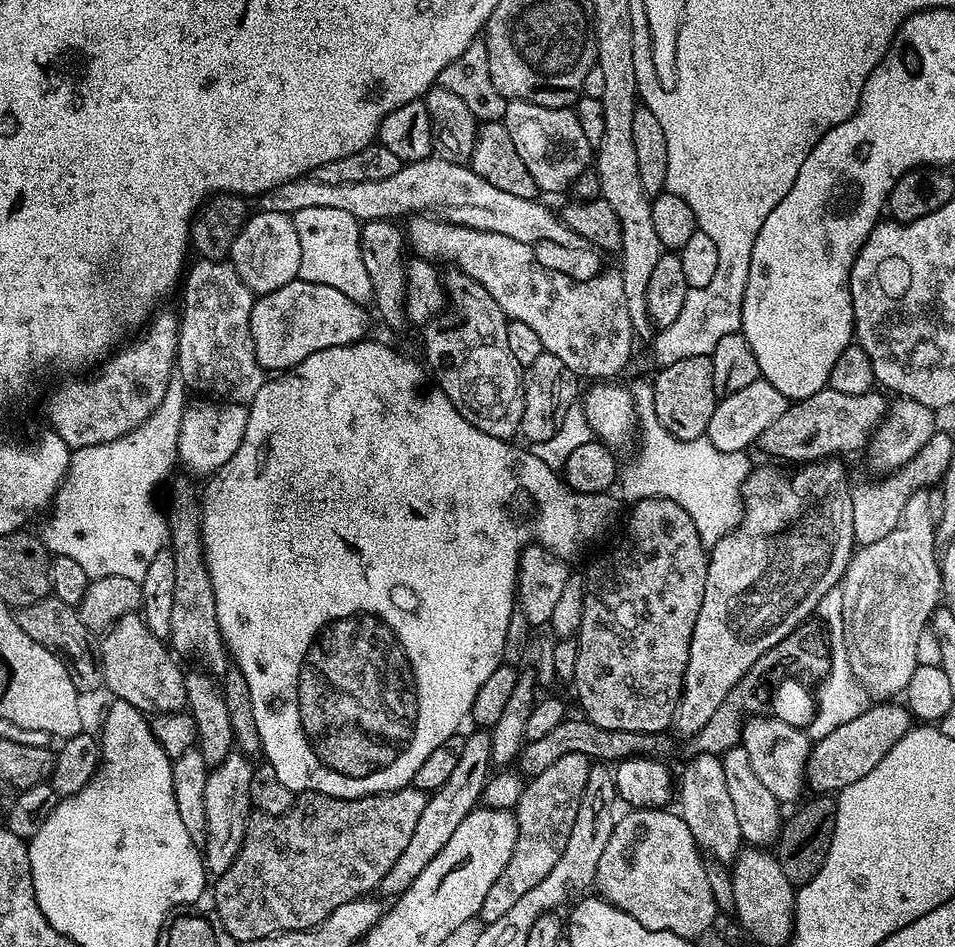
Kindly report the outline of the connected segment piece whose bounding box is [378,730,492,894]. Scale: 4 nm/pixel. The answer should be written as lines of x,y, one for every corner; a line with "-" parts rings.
472,730
472,733
467,733
464,736
462,754
454,766
454,774
450,774
448,781
429,795
426,810
422,810
422,818
418,818
418,826
410,838
410,846
406,846
406,850
402,850
398,862
394,862
394,866
390,866
390,874
386,874
382,878
378,887
380,892
402,893
410,886
410,882
414,882
414,878
418,878
418,874
422,874
422,870
426,870
430,858
434,858
434,854
438,854
438,850
442,850
442,846
446,846
446,842
450,842
450,838
454,835
454,830
458,830
462,818
466,818
466,814
470,814
481,803
491,764
492,755
490,754
488,732

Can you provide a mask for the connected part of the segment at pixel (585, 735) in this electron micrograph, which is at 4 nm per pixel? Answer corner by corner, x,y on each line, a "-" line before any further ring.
565,718
546,734
546,738
529,740
525,743
519,757
518,768
525,777
531,778
542,774
542,770
554,766
558,758
571,752
581,752
584,756
596,762
619,762
628,760
632,756
652,758
657,755
656,751
664,744
664,736
659,732
631,732
630,730
602,730
595,728
586,718
572,720

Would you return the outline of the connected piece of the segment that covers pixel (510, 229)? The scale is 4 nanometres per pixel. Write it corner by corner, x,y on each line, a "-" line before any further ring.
439,158
414,160
405,163
398,174
390,178
382,178
378,182
318,182
311,175
300,176
296,180
287,180
274,190
264,192
255,197
255,207
262,212
277,212
292,216
300,210
311,207
346,210
359,222
369,220
389,220
396,216
411,217
413,214
431,214
439,219
448,220
452,224
461,224
474,230
486,230
494,234
506,234
506,238
514,238
514,242
528,244
533,250
544,247
556,256
543,257
544,265
550,270
558,270
576,280
591,280
601,275
600,249
586,238
574,234
564,225
563,219
556,216
540,204
539,199
527,200
515,194
506,194
506,190
498,190
498,186
490,186
486,178
482,178
468,164
455,165

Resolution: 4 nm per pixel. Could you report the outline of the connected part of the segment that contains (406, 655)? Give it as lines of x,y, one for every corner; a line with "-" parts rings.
365,338
365,339
362,339
362,340
359,340
359,341
358,341
358,342
354,342
354,343
353,343
353,344
347,344
347,345
346,345
346,346
334,346
334,347
333,347
333,348
327,348
327,349
326,349
326,350
318,350
318,351
317,351
317,352
315,352
315,353
314,353
314,354
310,354
310,358
306,358
306,359
305,359
305,360
303,360
303,362
302,362
302,363
301,363
301,364
296,364
296,365
294,365
294,366
293,366
293,367
292,367
292,368
290,368
290,369
287,369
287,370
285,370
285,371
283,371
283,372
281,372
281,373
279,373
279,374
276,374
276,375
273,375
273,376
272,376
272,377
271,377
271,378
268,378
268,379
265,379
265,381
264,381
264,385
262,385
262,386
261,386
261,388
260,388
260,389
259,389
259,390
258,390
258,394
257,394
257,395
256,395
256,397
255,397
255,398
254,398
254,399
253,399
253,400
252,400
252,401
251,401
251,402
250,402
250,403
249,403
249,404
248,404
248,405
247,405
247,410
248,410
248,421
247,421
247,422
246,422
246,434
245,434
245,435
244,435
244,437
243,437
243,438
242,438
242,442
241,442
241,443
240,443
240,445
239,445
239,446
238,446
238,450
234,450
234,458
230,458
230,462
226,462
226,463
225,463
225,464
224,464
224,465
222,465
222,466
221,466
221,467
220,467
220,468
219,468
219,469
218,469
218,470
217,470
217,472
214,472
214,473
211,473
211,476
210,476
210,479
209,479
209,480
208,480
208,481
207,481
207,483
208,483
208,482
209,482
209,484
208,484
208,485
206,485
206,486
205,486
205,488
202,488
202,519
201,519
201,521
200,521
200,537
201,537
201,538
202,538
202,546
203,546
203,547
204,547
204,561
205,561
205,562
206,562
206,570
207,570
207,571
208,571
208,574
209,574
209,576
210,576
210,582
211,582
211,583
212,583
212,589
213,589
213,590
214,590
214,598
215,598
215,599
216,599
216,617
217,617
217,618
218,618
218,626
219,626
219,628
220,628
220,636
221,636
221,637
222,637
222,638
223,638
223,640
224,640
224,643
225,643
225,645
226,645
226,648
227,648
227,651
228,651
228,652
229,652
229,653
230,653
230,656
231,656
231,659
232,659
232,660
233,660
233,661
234,661
234,663
235,663
235,664
236,664
236,665
237,665
237,666
238,666
238,667
240,667
240,668
241,668
241,672
242,672
242,674
244,674
244,675
245,675
245,676
246,676
246,681
247,681
247,682
249,682
249,686
250,686
250,695
251,695
251,701
252,701
252,703
253,703
253,712
254,712
254,719
255,719
255,725
256,725
256,726
257,726
257,728
258,728
258,734
259,734
259,735
260,735
260,736
261,736
261,746
262,746
262,756
263,756
263,759
264,759
264,760
265,760
265,761
266,761
266,763
268,763
268,765
269,765
269,766
270,766
270,767
271,767
271,768
273,768
273,770
275,770
275,772
276,772
276,777
277,777
277,778
278,778
278,782
282,782
282,786
286,786
286,787
287,787
287,788
289,788
289,789
290,789
290,790
291,790
291,792
293,792
293,793
294,793
294,794
299,794
299,793
301,793
301,792
321,792
321,793
322,793
322,794
326,794
326,795
327,795
327,796
333,796
333,797
334,797
334,798
338,798
338,799
339,799
339,800
353,800
353,799
354,799
354,798
358,798
358,797
359,797
359,796
372,796
372,795
374,795
374,794
375,794
375,793
376,793
376,792
393,792
393,791
394,791
394,790
398,790
398,789
399,789
399,788
407,788
407,787
409,787
409,785
411,785
411,783
412,783
412,779
413,779
413,778
414,778
414,774
418,774
418,770
419,770
419,768
421,768
421,766
422,766
422,762
426,762
426,758
430,758
430,754
434,754
434,750
438,750
438,746
442,746
442,745
443,745
443,744
445,744
445,742
446,742
446,741
448,741
448,739
449,739
449,738
451,738
451,737
452,737
452,736
455,736
455,735
457,735
457,733
459,733
459,732
460,732
460,731
461,731
461,729
460,729
460,723
462,723
462,722
463,722
463,720
465,720
465,721
467,721
467,720
468,720
468,719
469,719
469,716
470,716
470,713
471,713
471,711
472,711
472,703
473,703
473,702
474,702
474,694
478,694
478,686
482,686
482,682
486,682
486,678
490,678
490,674
494,674
494,670
495,670
495,669
496,669
496,667
497,667
497,666
499,666
499,664
501,664
501,663
502,663
502,658
503,658
503,642
504,642
504,641
505,641
505,639
506,639
506,626
508,626
508,625
509,625
509,621
510,621
510,614
511,614
511,608
512,608
512,606
513,606
513,604
515,604
515,603
517,603
517,599
516,599
516,573
517,573
517,572
519,572
519,571
520,571
520,554
521,554
521,552
523,552
523,551
524,551
524,549
525,549
525,547
526,547
526,546
527,546
527,545
529,545
529,544
534,544
534,543
537,543
537,544
542,544
542,545
544,545
544,547
546,547
546,548
549,548
549,550
551,550
551,551
552,551
552,553
554,553
554,555
555,555
555,556
558,556
558,557
561,557
561,558
569,558
569,557
568,557
568,556
572,556
572,555
574,555
574,554
575,554
575,552
576,552
576,551
578,551
578,550
579,550
579,548
584,548
584,547
586,547
586,546
587,546
587,544
588,544
588,543
590,543
590,542
591,542
591,540
596,540
596,539
598,539
598,538
599,538
599,536
600,536
600,535
602,535
602,534
603,534
603,532
604,532
604,531
606,531
606,530
607,530
607,528
608,528
608,527
610,527
610,526
611,526
611,524
612,524
612,519
614,519
614,518
615,518
615,516
616,516
616,500
615,500
615,498
614,498
614,497
612,497
612,494
609,494
609,493
608,493
608,492
599,492
599,493
598,493
598,494
582,494
582,493
581,493
581,492
579,492
579,491
578,491
578,490
574,490
574,489
573,489
573,488
569,488
569,487
568,487
568,485
567,485
567,484
565,484
565,483
564,483
564,481
563,481
563,479
562,479
562,476
561,476
561,473
560,473
560,472
559,472
559,471
556,471
556,470
554,470
554,469
552,469
552,468
551,468
551,467
550,467
550,466
549,466
549,465
547,465
547,464
546,464
546,462
544,462
544,461
543,461
543,460
542,460
542,458
538,458
538,457
535,457
535,456
534,456
534,454
532,454
532,453
531,453
531,452
529,452
529,449
528,449
528,448
527,448
527,447
524,447
524,446
523,446
523,448
519,448
519,446
518,446
518,445
516,445
516,442
509,442
509,441
506,441
506,440
499,440
499,439
498,439
498,438
494,438
494,437
493,437
493,436
491,436
491,435
490,435
490,434
482,434
482,430
478,430
478,426
470,426
470,422
466,422
466,418
462,418
462,414
458,414
458,410
457,410
457,409
456,409
456,407
455,407
455,406
454,406
454,402
450,402
450,398
449,398
449,397
448,397
448,395
446,395
446,394
445,394
445,393
444,393
444,392
443,392
443,390
441,390
441,389
440,389
440,387
439,387
439,386
437,386
437,385
436,385
436,384
435,384
435,383
432,383
432,382
430,382
430,380
429,380
429,377
428,377
428,376
427,376
427,375
426,375
426,372
425,372
425,369
424,369
424,368
423,368
423,367
421,367
421,368
422,368
422,369
420,369
420,368
419,368
419,366
418,366
418,365
416,365
416,364
415,364
415,362
414,362
414,361
412,361
412,360
411,360
411,358
410,358
410,357
408,357
408,356
403,356
403,354
402,354
402,353
400,353
400,352
395,352
395,350
394,350
394,349
392,349
392,348
387,348
387,346
386,346
386,345
384,345
384,344
379,344
379,342
378,342
378,341
376,341
376,340
372,340
372,339
373,339
373,338

